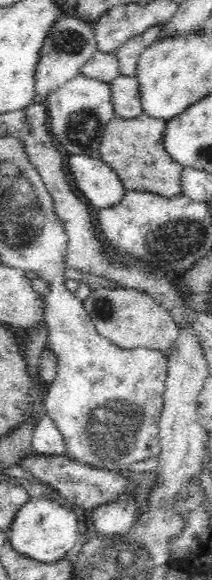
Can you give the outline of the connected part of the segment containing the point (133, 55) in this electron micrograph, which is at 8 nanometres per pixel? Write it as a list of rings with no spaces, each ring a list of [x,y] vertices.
[[[163,25],[149,28],[145,34],[134,36],[126,40],[114,53],[117,57],[119,74],[126,77],[135,77],[138,60],[141,53],[155,42],[155,36]]]

